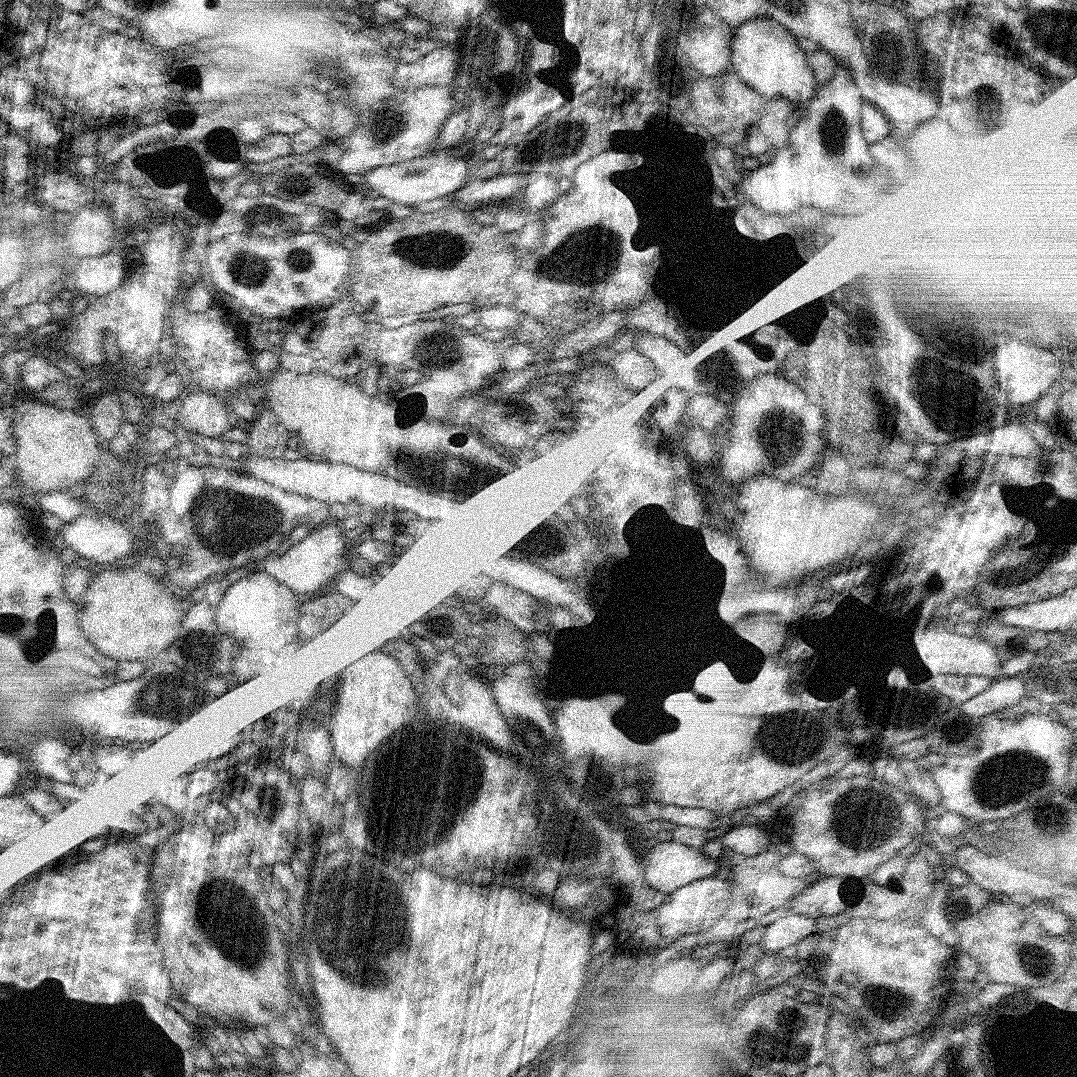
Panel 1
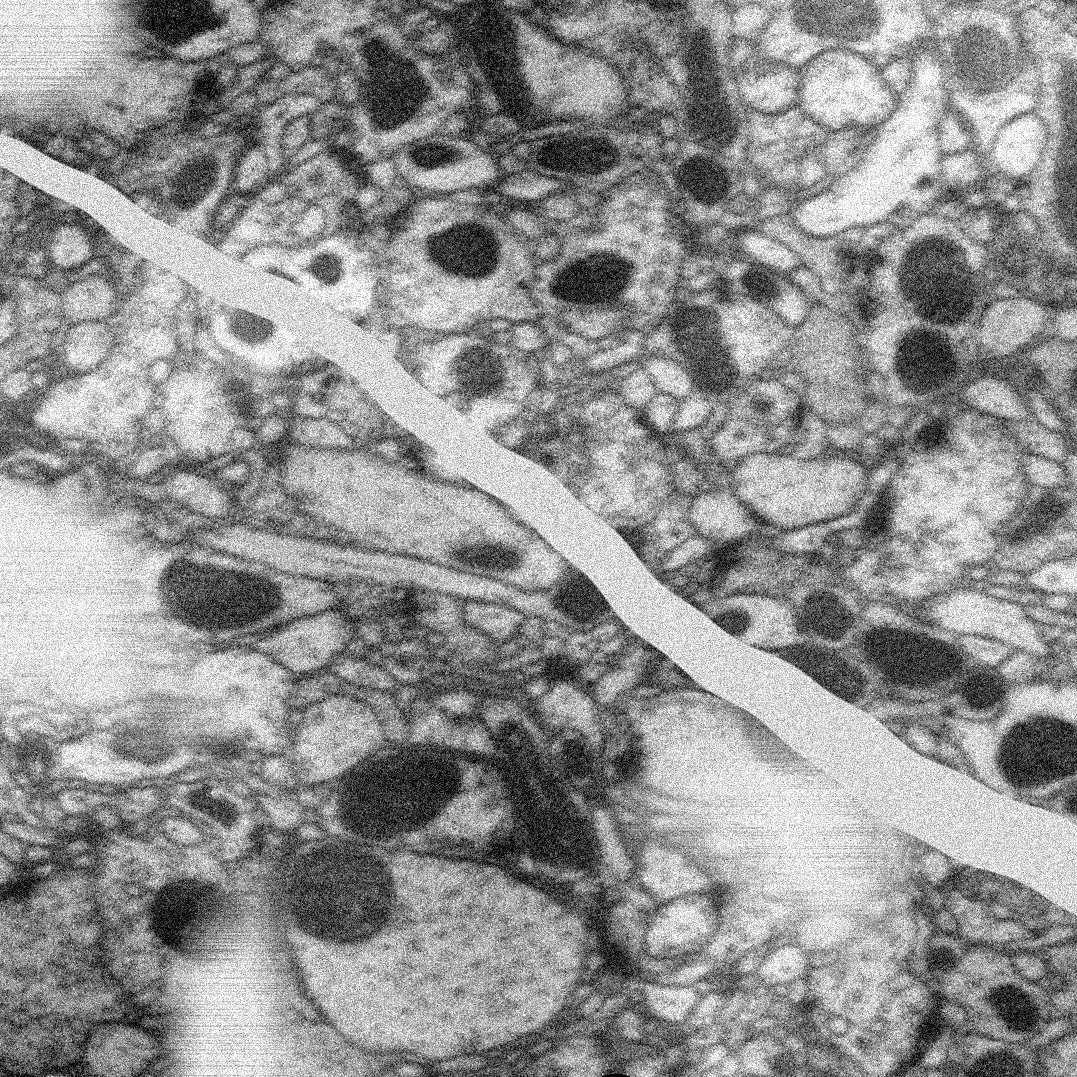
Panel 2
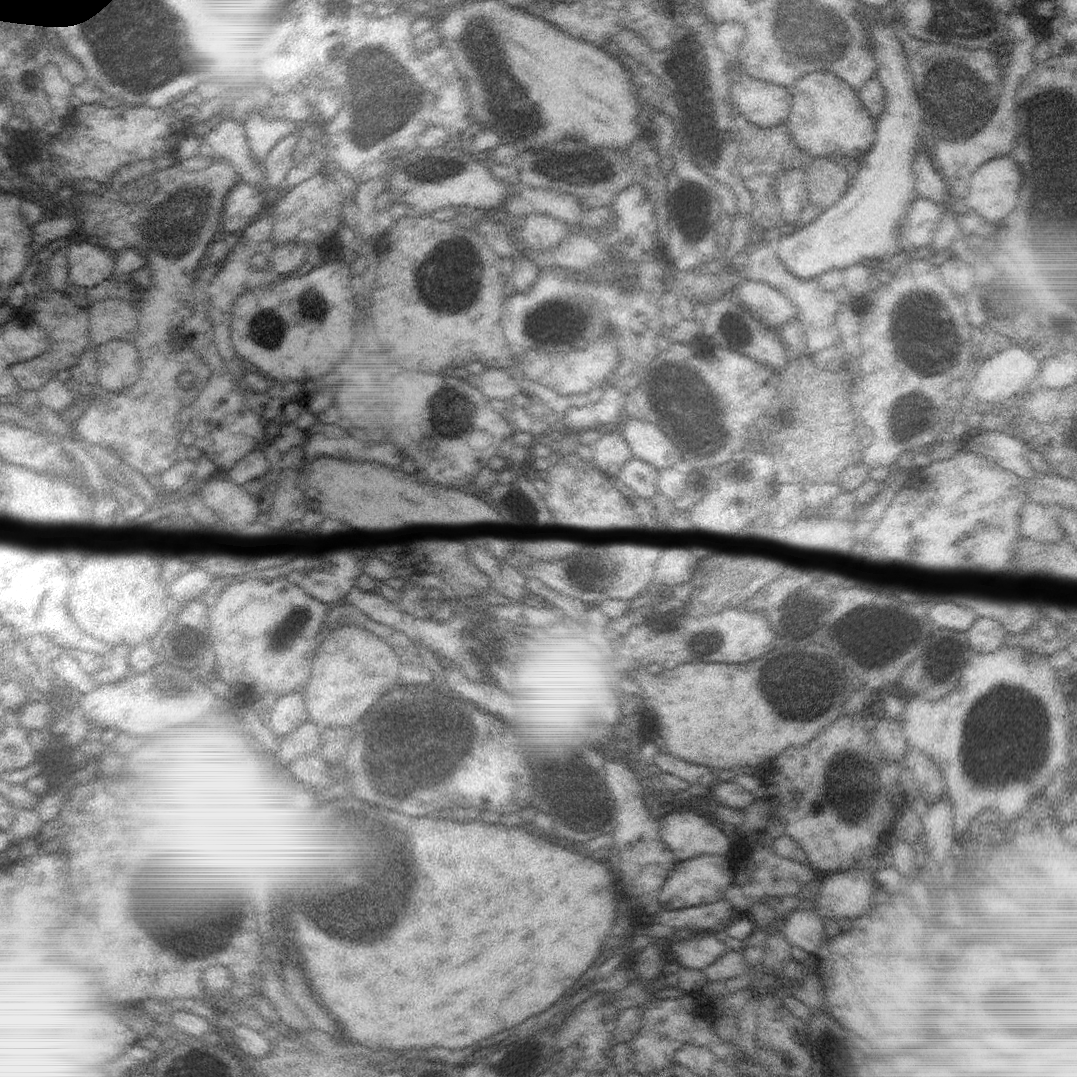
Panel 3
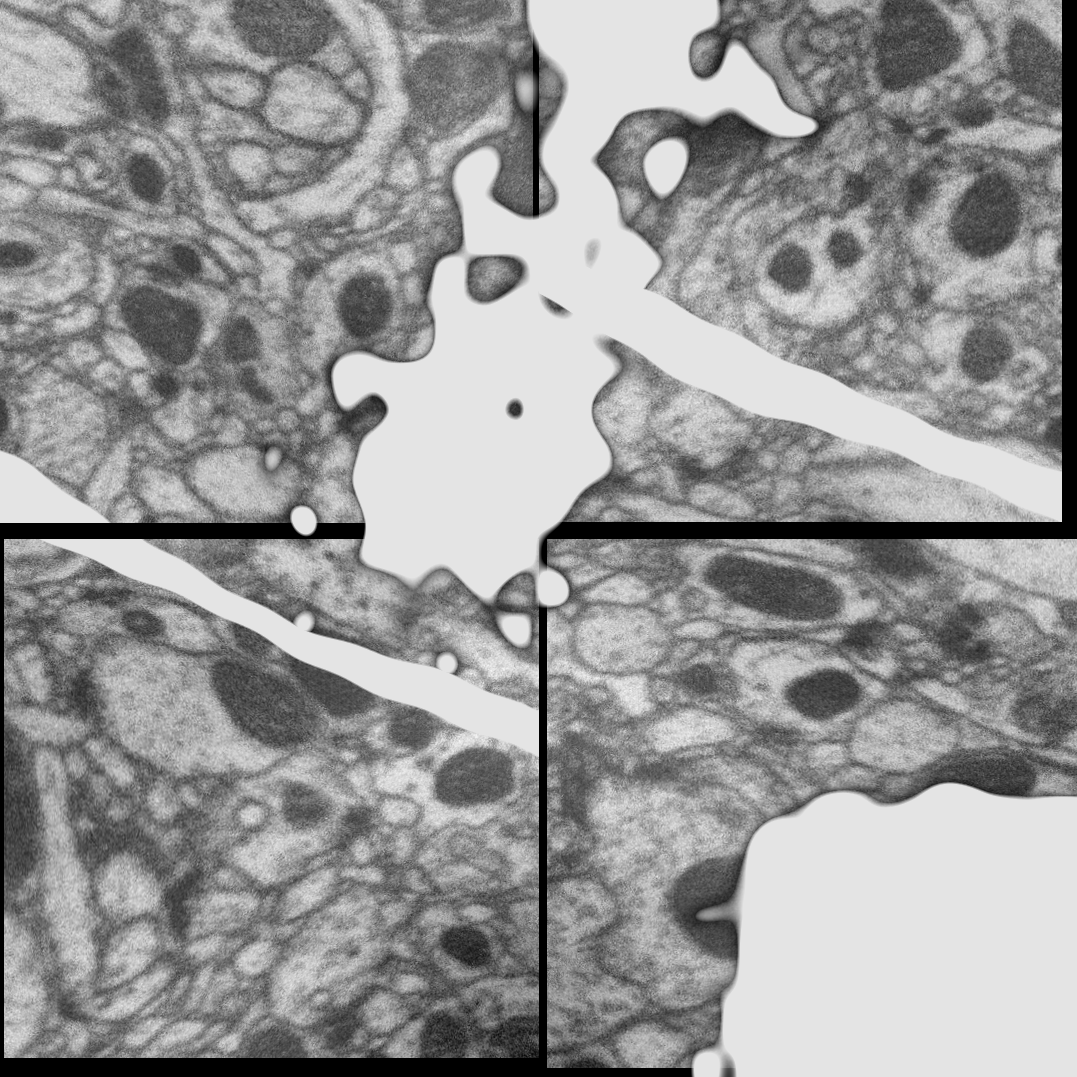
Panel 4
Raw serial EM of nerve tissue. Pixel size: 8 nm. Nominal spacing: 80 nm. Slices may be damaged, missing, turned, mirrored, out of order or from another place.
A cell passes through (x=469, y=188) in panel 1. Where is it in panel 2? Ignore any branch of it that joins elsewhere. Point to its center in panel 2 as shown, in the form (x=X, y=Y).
(x=527, y=187)

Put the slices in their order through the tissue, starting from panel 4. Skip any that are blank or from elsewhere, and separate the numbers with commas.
4, 3, 2, 1

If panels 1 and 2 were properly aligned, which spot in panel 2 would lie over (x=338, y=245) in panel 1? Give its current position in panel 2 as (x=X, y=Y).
(x=366, y=244)

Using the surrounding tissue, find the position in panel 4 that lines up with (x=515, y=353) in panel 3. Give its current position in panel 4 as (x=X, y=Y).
(x=1052, y=284)

